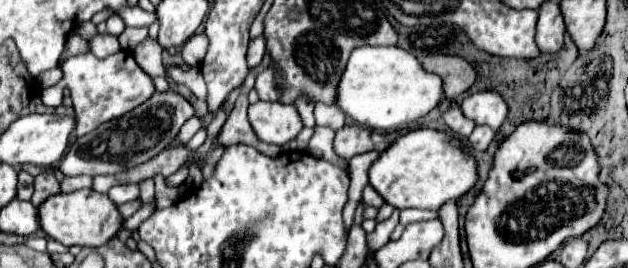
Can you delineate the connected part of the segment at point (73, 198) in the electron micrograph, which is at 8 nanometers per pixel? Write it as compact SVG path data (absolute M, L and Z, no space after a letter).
M78 190L74 194L54 194L46 198L38 206L38 222L40 230L44 230L52 240L68 248L74 244L102 246L122 228L122 216L118 212L118 206L106 194L98 194L94 190Z

